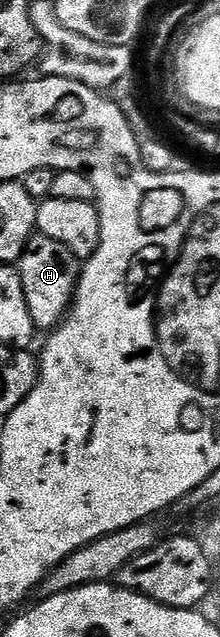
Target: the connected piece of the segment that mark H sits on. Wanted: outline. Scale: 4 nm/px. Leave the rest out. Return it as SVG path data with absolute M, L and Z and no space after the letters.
M40 233L34 234L19 260L19 270L23 281L23 293L27 297L27 309L31 309L31 321L35 321L38 332L49 333L56 328L70 310L77 281L81 277L82 264L59 241Z

